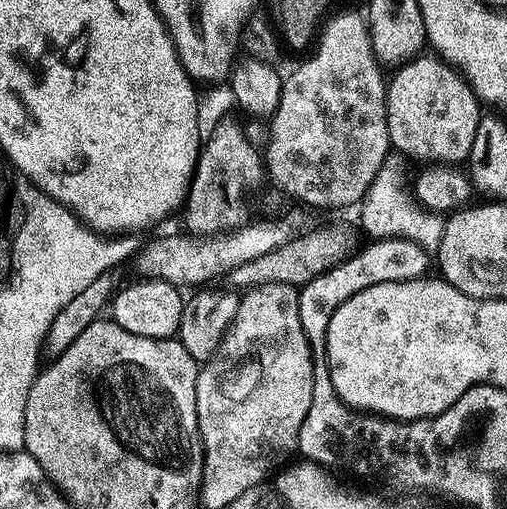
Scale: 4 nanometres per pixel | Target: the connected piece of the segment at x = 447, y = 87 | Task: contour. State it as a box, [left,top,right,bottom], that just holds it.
[385,55,483,167]

